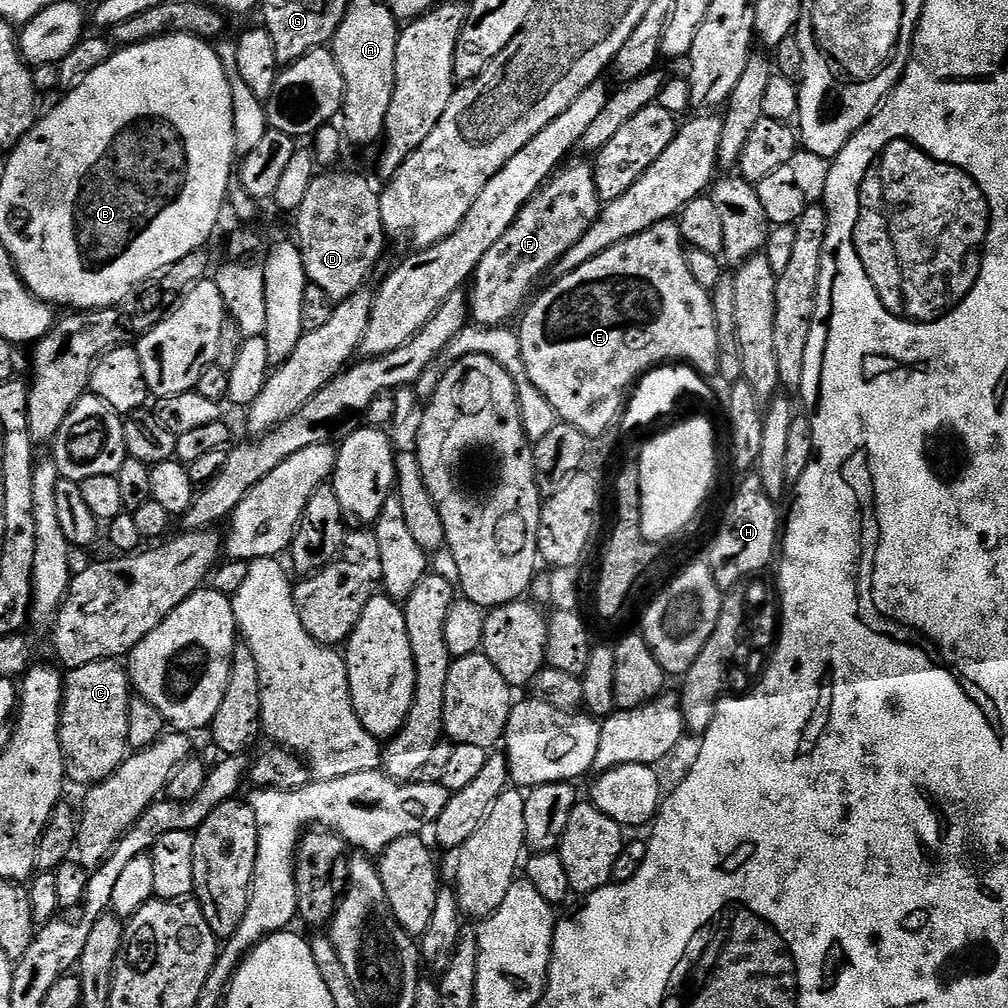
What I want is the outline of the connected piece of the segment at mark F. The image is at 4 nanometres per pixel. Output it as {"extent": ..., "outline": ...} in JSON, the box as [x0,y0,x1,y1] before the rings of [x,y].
{"extent":[470,160,602,330],"outline":[[[584,160],[572,163],[565,163],[534,194],[534,198],[526,202],[510,230],[506,230],[506,234],[502,234],[498,243],[483,256],[482,262],[478,262],[476,274],[470,281],[470,320],[473,325],[481,324],[476,326],[484,330],[499,328],[507,325],[511,316],[519,317],[533,295],[532,287],[551,273],[562,254],[566,254],[566,250],[570,250],[570,246],[574,246],[598,218],[602,201],[596,185],[595,167]]]}

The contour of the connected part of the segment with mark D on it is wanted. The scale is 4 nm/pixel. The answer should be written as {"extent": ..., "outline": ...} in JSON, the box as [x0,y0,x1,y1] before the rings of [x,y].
{"extent":[294,171,386,302],"outline":[[[321,171],[310,182],[306,199],[294,213],[296,235],[305,262],[308,283],[318,286],[333,302],[350,298],[365,287],[380,255],[386,233],[382,222],[380,192],[356,172]]]}

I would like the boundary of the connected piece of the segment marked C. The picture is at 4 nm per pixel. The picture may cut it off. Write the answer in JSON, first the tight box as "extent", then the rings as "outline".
{"extent":[60,660,132,786],"outline":[[[116,660],[90,662],[90,666],[71,669],[64,685],[64,709],[60,715],[60,741],[64,750],[64,766],[69,781],[83,786],[100,784],[110,778],[130,755],[128,735],[130,718],[128,707],[132,701],[128,673],[123,663]]]}

